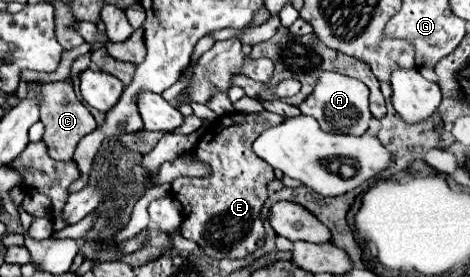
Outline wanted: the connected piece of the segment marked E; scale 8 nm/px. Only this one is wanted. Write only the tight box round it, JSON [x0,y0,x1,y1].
[172,111,284,259]

